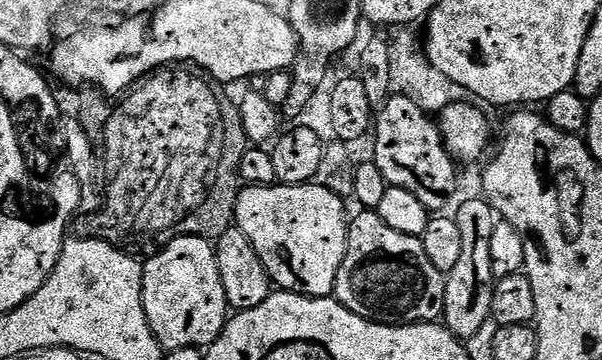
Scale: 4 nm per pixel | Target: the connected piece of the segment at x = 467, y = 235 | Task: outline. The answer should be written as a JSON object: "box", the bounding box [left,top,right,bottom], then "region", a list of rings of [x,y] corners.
{"box":[441,197,493,340],"region":[[[476,197],[468,203],[463,203],[453,212],[453,218],[459,234],[459,255],[455,258],[455,264],[446,272],[447,280],[441,283],[441,307],[443,303],[443,319],[448,331],[456,340],[471,339],[479,331],[483,323],[483,315],[475,308],[475,294],[479,291],[479,267],[475,264],[475,250],[480,250],[481,237],[485,229],[493,223],[493,212],[482,198]]]}

